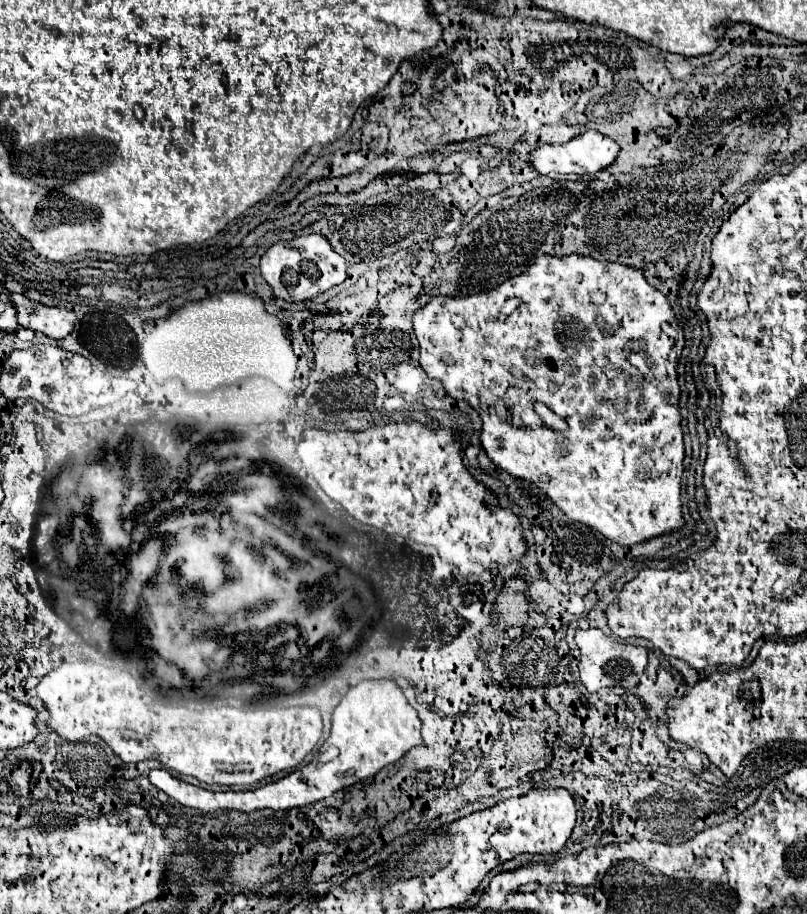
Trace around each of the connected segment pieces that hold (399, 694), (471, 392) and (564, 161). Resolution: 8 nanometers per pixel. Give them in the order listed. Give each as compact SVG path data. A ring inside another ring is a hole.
M363 680L353 686L337 704L333 712L333 726L327 744L339 748L339 756L329 762L319 762L319 756L311 764L287 774L277 782L260 784L253 788L215 786L200 783L192 776L166 769L152 769L148 781L159 790L177 800L181 806L197 808L203 812L213 810L241 810L251 812L259 808L297 808L319 802L337 790L357 784L363 778L377 774L381 768L399 760L413 746L421 744L421 720L417 710L407 702L403 690L393 680Z
M543 254L523 274L505 280L497 288L481 290L467 298L459 298L459 296L431 298L421 310L417 310L413 314L413 330L421 344L421 350L419 350L421 360L419 362L421 362L423 370L431 378L437 378L439 382L443 382L449 396L465 398L483 418L481 444L483 444L489 460L497 468L509 472L515 478L537 484L563 510L563 514L569 520L581 522L593 530L599 530L605 538L609 538L611 542L617 542L619 546L633 546L633 544L641 544L641 542L647 542L647 540L653 540L653 538L659 538L659 536L665 536L665 534L685 528L685 520L681 514L681 494L679 494L679 490L681 490L679 444L683 444L683 428L681 428L681 414L679 414L681 388L679 388L679 376L677 376L677 362L669 362L669 352L673 348L683 350L685 332L681 328L679 338L675 340L675 338L669 338L661 330L663 322L679 322L673 316L671 308L667 308L667 306L669 306L667 298L645 280L643 270L639 270L639 268L631 268L631 266L623 266L623 264L615 264L615 262L599 262L599 260L593 260L583 254L569 254L569 256ZM593 292L605 294L605 300L595 302L591 298ZM535 400L543 402L547 408L551 408L551 412L561 416L567 422L569 432L559 434L559 432L547 430L535 412ZM649 460L653 460L653 464L655 464L655 460L675 460L675 476L645 476L645 474L641 476L639 472L649 466Z
M587 130L585 134L579 134L575 136L573 140L569 140L567 144L561 144L561 146L555 146L555 144L545 144L545 146L539 146L531 152L529 156L529 164L531 168L539 174L539 176L549 176L549 174L593 174L605 166L609 166L615 158L617 158L617 152L619 152L619 146L599 134L599 132L593 132L593 130Z

